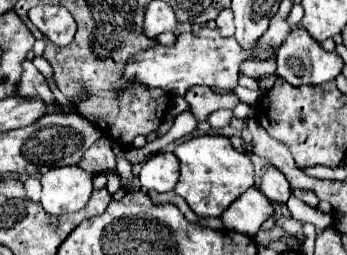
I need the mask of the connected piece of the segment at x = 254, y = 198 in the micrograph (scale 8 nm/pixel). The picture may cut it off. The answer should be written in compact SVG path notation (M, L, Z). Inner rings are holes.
M251 187L247 189L247 193L243 193L243 197L239 197L239 201L229 205L221 219L225 223L225 229L255 237L261 223L273 217L273 213L275 213L273 203L257 187Z

